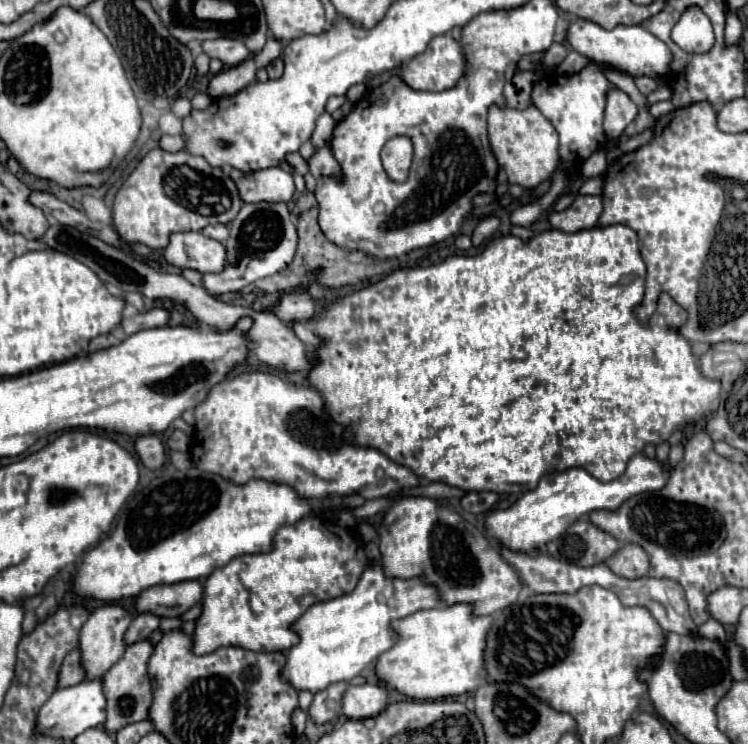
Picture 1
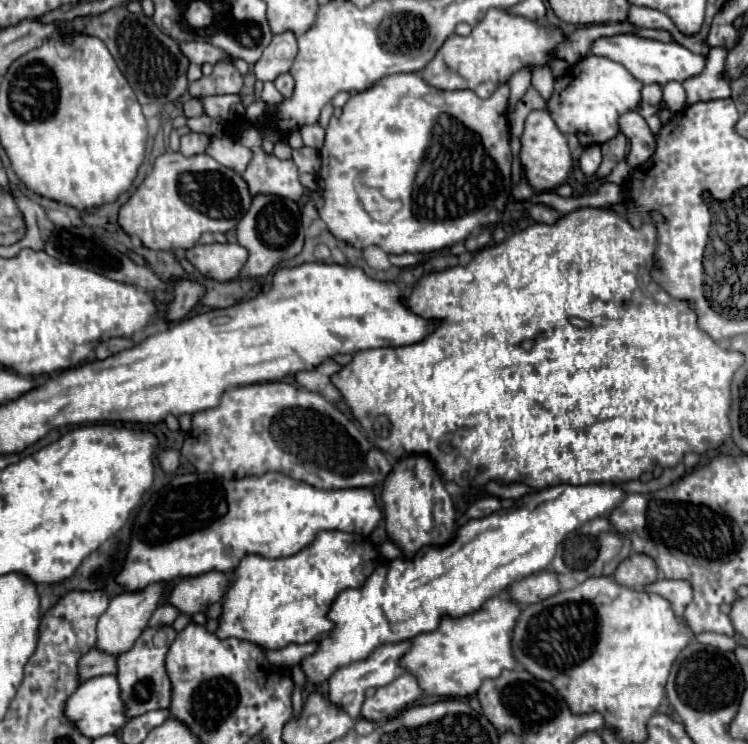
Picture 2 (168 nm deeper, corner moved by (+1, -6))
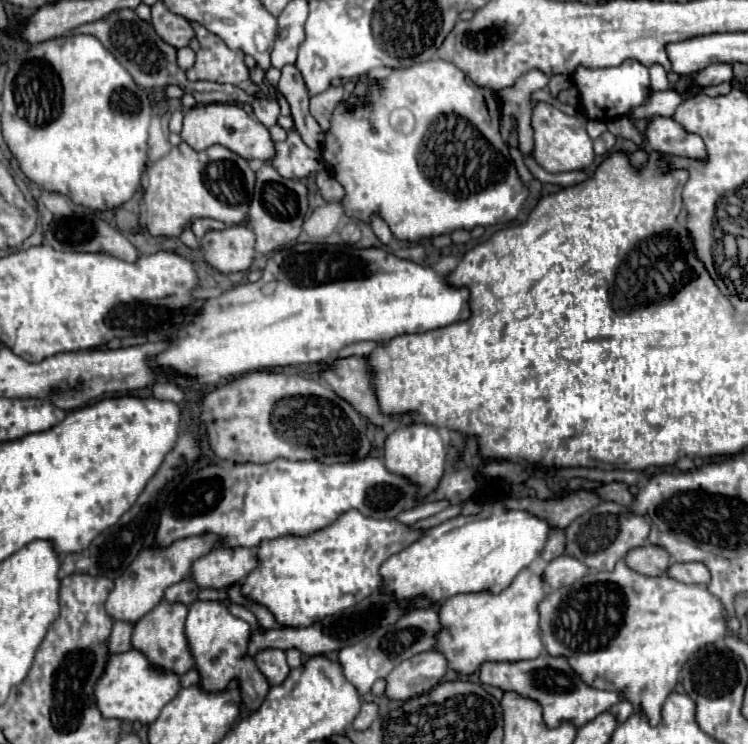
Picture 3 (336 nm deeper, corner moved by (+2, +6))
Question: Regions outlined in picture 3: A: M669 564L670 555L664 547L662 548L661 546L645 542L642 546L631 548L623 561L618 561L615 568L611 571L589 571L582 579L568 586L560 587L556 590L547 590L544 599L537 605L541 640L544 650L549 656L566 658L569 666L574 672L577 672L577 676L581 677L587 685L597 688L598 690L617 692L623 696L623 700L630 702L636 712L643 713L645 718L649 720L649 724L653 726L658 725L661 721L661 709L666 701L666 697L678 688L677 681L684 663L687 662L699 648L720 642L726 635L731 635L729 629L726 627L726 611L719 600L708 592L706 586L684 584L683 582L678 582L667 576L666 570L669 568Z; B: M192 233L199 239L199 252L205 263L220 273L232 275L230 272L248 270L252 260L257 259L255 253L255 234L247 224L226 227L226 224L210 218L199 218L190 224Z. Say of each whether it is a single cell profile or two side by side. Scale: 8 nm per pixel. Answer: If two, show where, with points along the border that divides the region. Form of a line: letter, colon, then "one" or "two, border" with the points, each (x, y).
A: two, border (622, 561), (644, 575), (654, 576), (665, 573)
B: two, border (227, 227), (209, 230), (199, 239)

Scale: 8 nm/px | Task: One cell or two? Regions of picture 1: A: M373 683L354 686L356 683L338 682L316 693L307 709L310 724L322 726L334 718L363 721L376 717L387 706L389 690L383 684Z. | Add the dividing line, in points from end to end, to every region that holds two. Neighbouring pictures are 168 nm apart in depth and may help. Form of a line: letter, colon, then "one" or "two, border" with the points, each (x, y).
A: two, border (348, 684), (340, 695), (340, 717)

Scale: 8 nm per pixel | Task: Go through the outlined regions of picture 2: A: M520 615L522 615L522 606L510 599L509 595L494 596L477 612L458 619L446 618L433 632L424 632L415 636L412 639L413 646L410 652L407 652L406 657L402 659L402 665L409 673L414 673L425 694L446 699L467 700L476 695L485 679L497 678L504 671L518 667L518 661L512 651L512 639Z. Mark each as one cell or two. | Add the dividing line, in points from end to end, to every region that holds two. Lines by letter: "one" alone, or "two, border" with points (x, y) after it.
A: one

